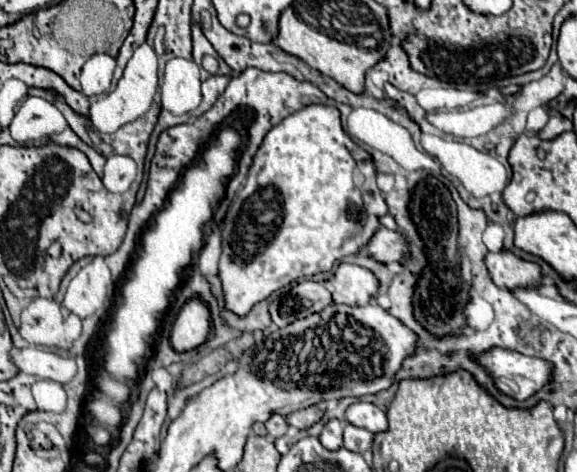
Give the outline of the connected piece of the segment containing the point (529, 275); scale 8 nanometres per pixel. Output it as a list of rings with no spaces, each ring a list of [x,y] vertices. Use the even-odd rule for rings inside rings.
[[[490,252],[486,256],[488,272],[496,286],[506,290],[516,288],[538,288],[542,284],[542,268],[532,260],[522,260],[516,254],[504,252]]]

